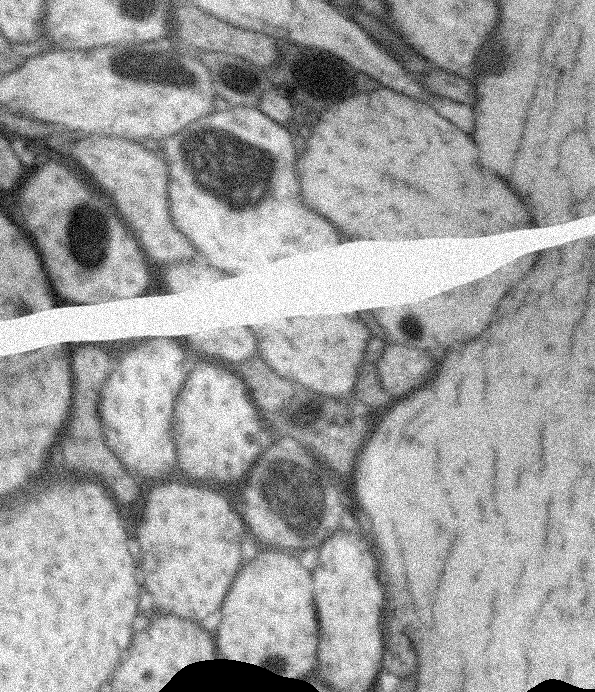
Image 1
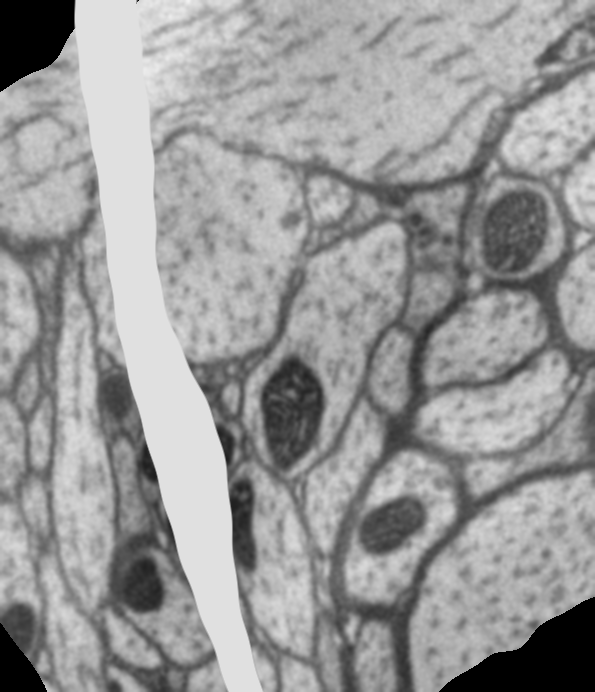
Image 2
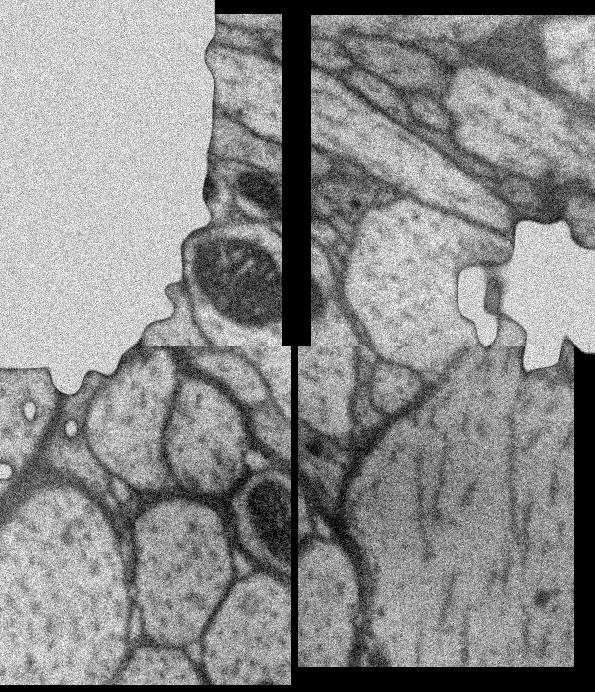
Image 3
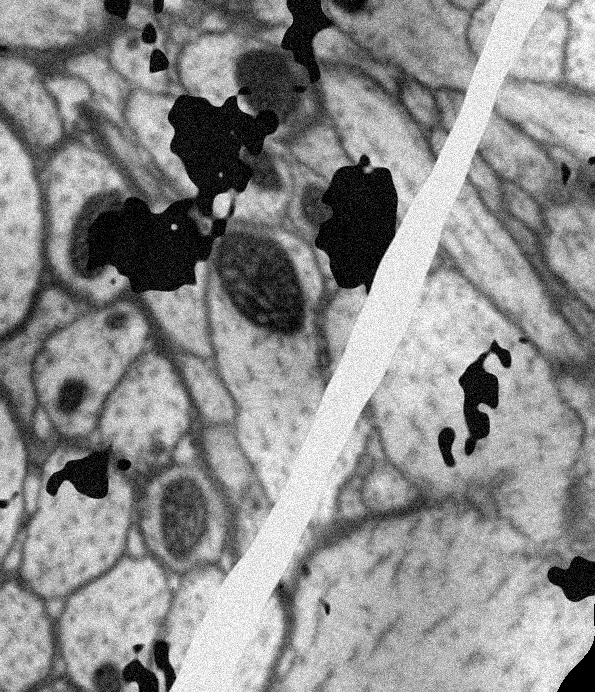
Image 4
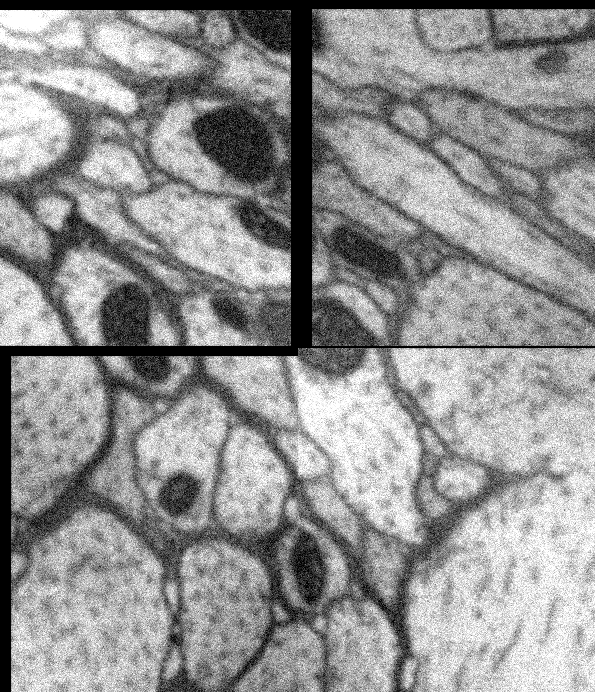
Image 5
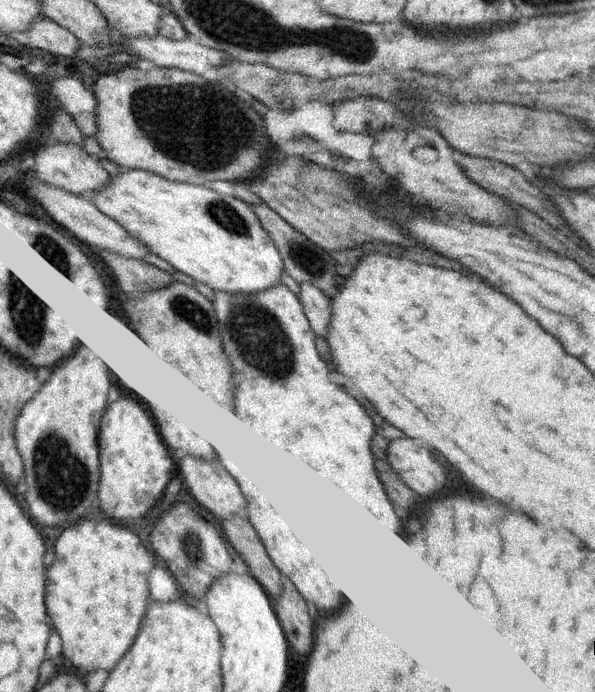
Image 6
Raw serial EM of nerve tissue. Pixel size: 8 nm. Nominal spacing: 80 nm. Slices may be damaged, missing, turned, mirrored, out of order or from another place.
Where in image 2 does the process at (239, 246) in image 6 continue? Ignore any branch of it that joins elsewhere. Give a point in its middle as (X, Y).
(268, 541)

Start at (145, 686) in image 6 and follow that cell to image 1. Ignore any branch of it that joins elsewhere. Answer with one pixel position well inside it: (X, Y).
(269, 630)

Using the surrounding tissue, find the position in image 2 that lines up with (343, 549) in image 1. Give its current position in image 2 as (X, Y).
(526, 150)

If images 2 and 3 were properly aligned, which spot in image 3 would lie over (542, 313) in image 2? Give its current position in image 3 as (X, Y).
(202, 498)

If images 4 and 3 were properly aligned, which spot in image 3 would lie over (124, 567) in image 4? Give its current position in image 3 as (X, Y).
(239, 582)

